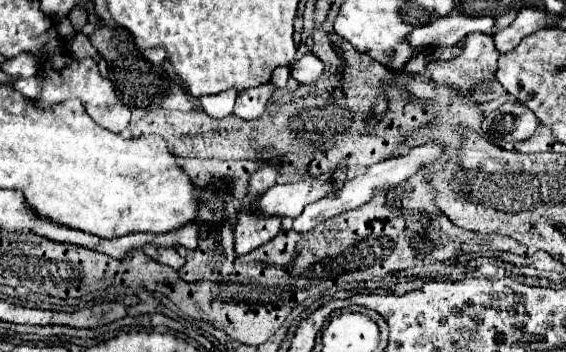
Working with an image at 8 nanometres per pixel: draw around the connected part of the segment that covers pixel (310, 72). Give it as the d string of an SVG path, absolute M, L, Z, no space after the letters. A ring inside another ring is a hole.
M313 53L303 55L301 59L293 61L289 67L291 67L291 77L295 77L299 85L307 85L307 87L315 85L317 79L319 79L319 77L323 75L323 71L325 71L325 65L323 65L321 59L317 59Z

